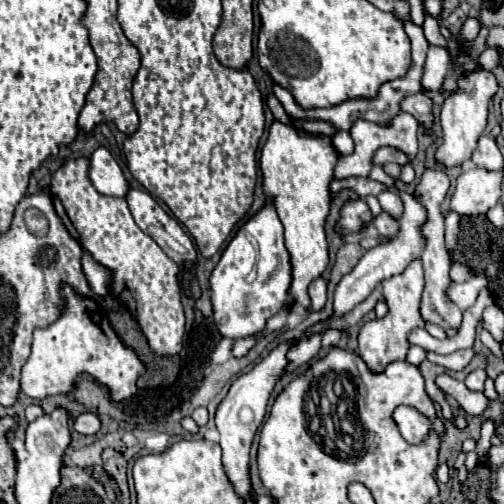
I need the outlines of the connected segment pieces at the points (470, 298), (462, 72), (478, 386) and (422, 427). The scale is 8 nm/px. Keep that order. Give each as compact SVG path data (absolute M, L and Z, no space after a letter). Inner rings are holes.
M474 274L470 280L462 282L462 284L454 284L452 288L448 288L448 298L460 308L460 310L468 310L470 306L474 306L476 296L482 288L488 286L488 280L484 274Z
M468 16L468 20L462 24L460 28L460 38L458 38L458 50L452 58L452 66L454 66L454 80L458 84L458 90L448 94L442 106L442 146L436 152L436 158L442 162L444 168L448 166L456 166L462 164L464 160L470 160L478 138L482 136L484 128L486 128L486 116L488 116L488 106L492 96L498 90L498 80L492 72L484 70L478 66L478 62L470 56L470 46L468 42L476 40L478 32L480 32L480 18L476 16Z
M474 370L466 376L466 386L470 390L484 390L484 380L486 380L486 372L484 370Z
M398 406L394 410L394 422L396 422L402 438L410 444L422 442L430 430L436 430L438 434L444 432L444 422L440 418L428 420L410 406Z

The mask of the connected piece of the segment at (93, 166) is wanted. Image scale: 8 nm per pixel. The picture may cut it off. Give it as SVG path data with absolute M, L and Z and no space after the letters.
M96 148L88 158L88 178L100 194L126 196L128 182L122 176L118 162L106 148Z

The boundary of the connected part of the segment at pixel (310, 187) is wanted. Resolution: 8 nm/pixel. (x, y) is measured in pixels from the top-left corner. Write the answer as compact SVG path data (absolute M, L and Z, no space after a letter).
M274 122L270 126L270 136L262 148L260 170L262 170L262 190L266 200L276 208L278 218L284 226L284 240L290 252L292 264L292 284L288 288L290 310L294 306L310 308L308 286L316 280L328 266L328 244L324 236L324 222L330 210L330 182L334 178L338 154L332 148L330 138L300 136L294 128Z

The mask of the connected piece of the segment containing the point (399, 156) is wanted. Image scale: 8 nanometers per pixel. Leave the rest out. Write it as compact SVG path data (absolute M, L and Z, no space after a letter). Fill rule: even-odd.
M378 148L376 154L374 154L374 164L382 166L386 162L396 162L396 164L406 164L408 162L408 156L404 156L404 152L400 150L394 150L394 148Z

